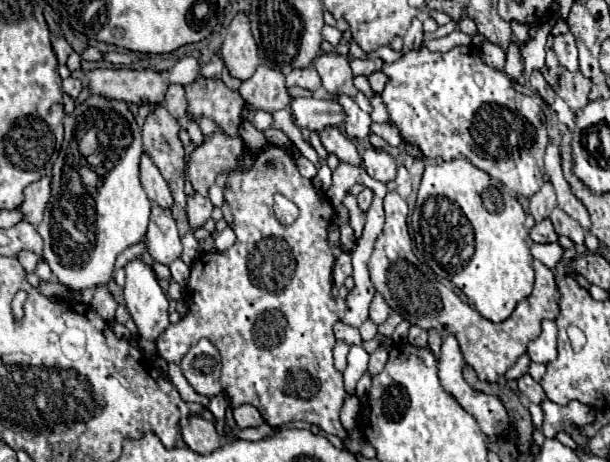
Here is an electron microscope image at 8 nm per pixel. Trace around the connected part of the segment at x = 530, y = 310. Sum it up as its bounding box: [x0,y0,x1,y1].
[368,192,558,382]

